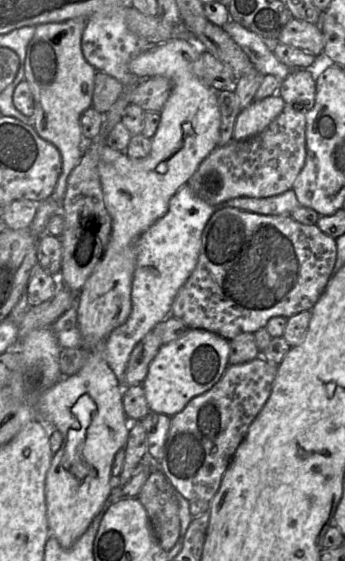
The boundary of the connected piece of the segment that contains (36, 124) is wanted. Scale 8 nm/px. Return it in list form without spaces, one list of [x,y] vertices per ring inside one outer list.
[[[73,18],[63,22],[43,23],[35,26],[35,33],[27,45],[25,77],[35,101],[33,127],[38,135],[53,144],[61,155],[62,168],[55,189],[48,199],[62,205],[67,181],[80,162],[86,141],[80,118],[92,106],[96,69],[85,59],[82,35],[86,18]]]

